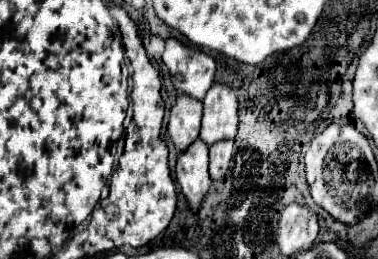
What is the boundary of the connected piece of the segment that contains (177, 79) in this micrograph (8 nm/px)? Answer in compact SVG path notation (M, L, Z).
M169 38L165 40L163 62L171 72L173 86L181 94L189 94L197 100L203 100L207 90L215 80L215 60L203 50L197 52L183 42Z

